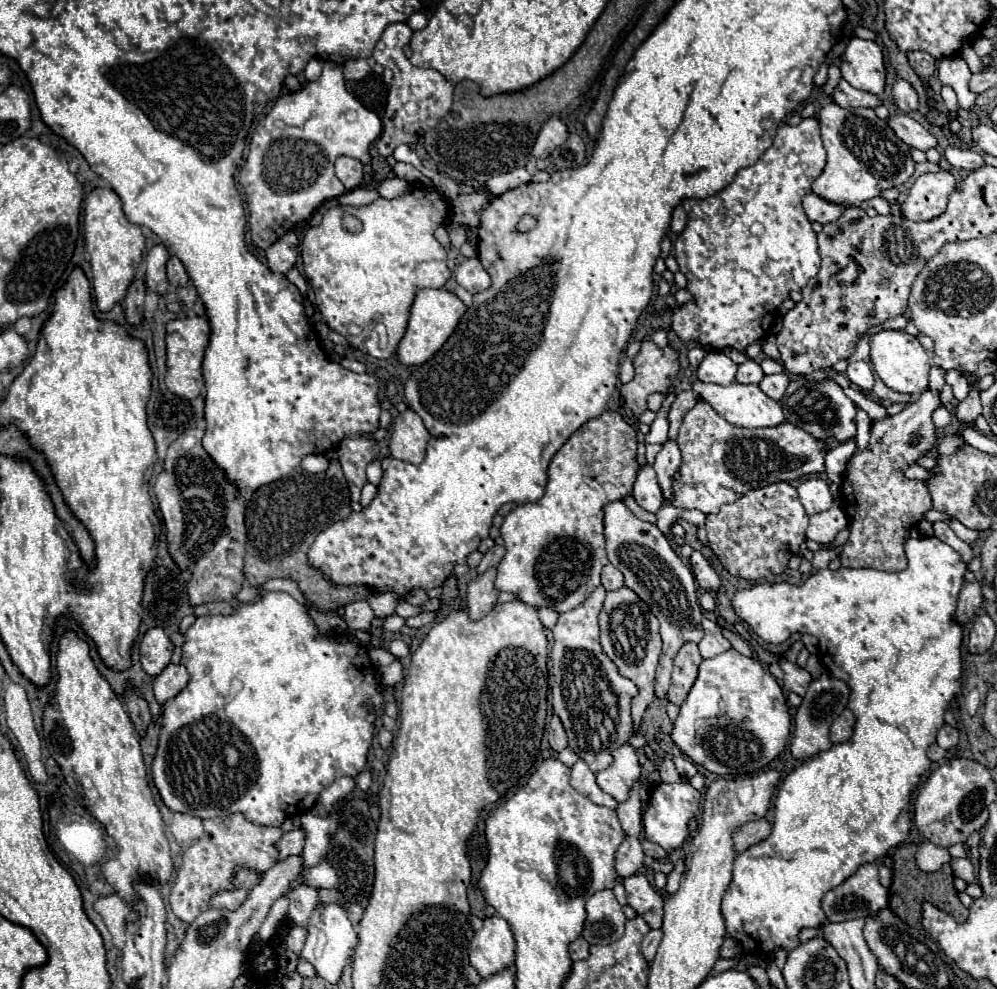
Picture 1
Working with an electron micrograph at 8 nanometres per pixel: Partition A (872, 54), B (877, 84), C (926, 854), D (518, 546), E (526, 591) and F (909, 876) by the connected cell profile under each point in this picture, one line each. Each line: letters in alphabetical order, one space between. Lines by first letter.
A B
C
D E
F

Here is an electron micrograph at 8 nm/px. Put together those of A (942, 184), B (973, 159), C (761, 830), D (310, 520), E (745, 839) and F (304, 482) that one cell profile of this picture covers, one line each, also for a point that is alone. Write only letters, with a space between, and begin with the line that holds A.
A
B
C E
D F

